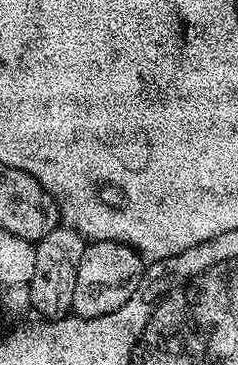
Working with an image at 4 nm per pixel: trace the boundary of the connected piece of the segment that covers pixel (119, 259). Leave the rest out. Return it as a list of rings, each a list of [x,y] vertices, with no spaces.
[[[95,240],[87,243],[80,258],[80,270],[76,270],[76,287],[72,294],[71,313],[80,318],[100,318],[120,310],[136,294],[142,285],[144,261],[129,244],[115,240]]]

